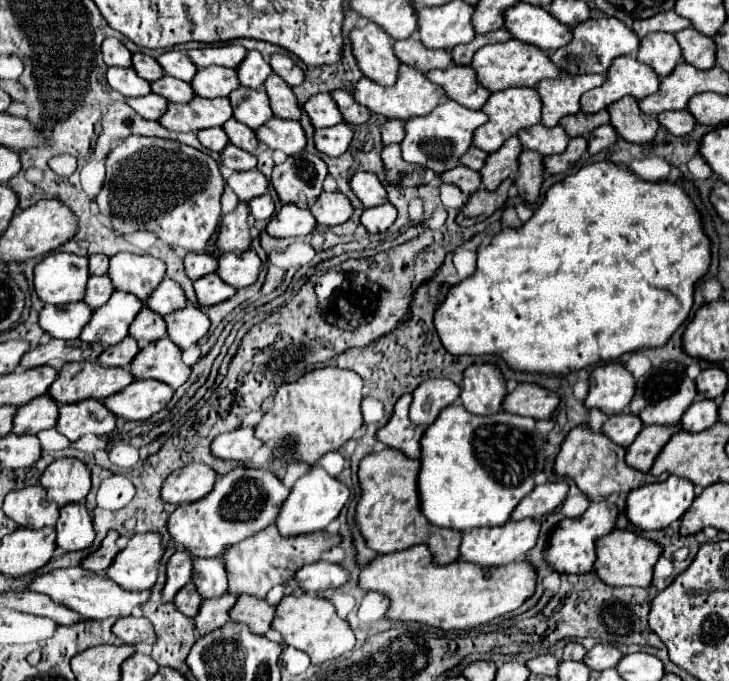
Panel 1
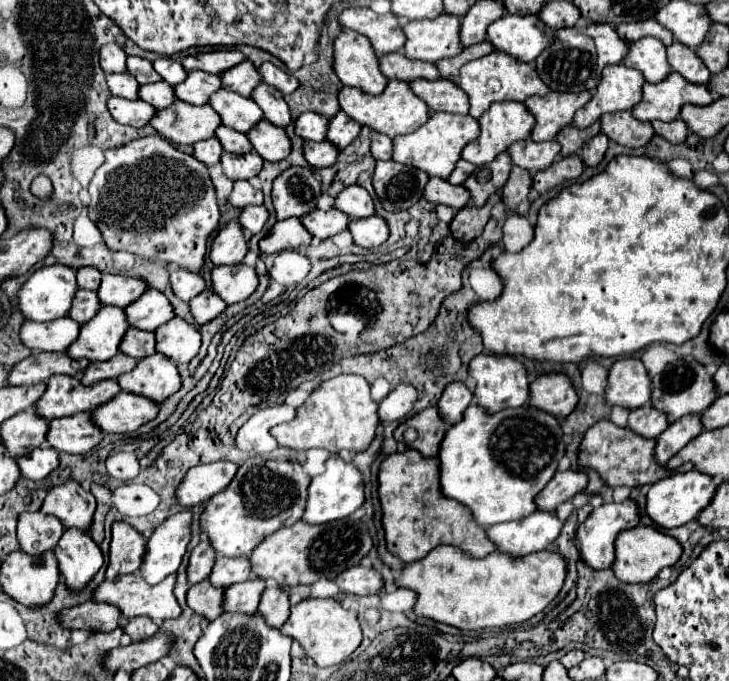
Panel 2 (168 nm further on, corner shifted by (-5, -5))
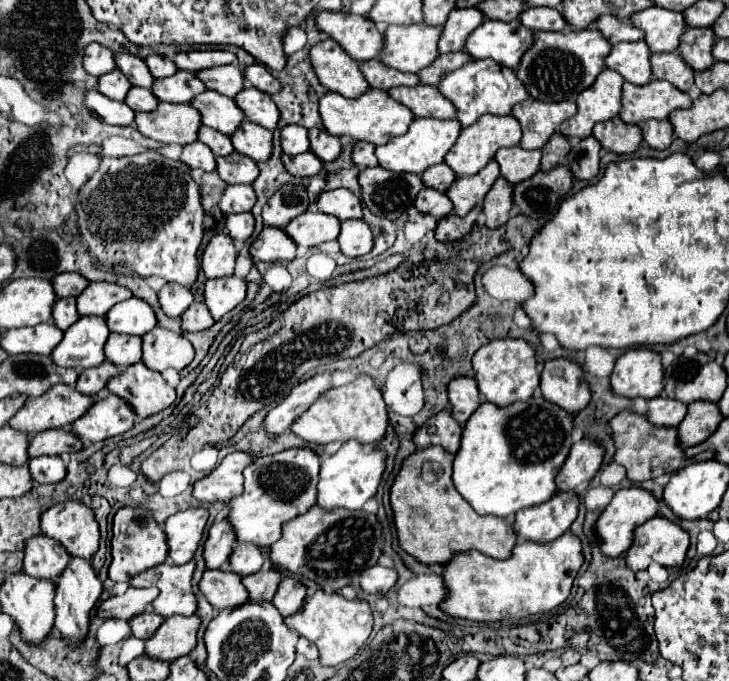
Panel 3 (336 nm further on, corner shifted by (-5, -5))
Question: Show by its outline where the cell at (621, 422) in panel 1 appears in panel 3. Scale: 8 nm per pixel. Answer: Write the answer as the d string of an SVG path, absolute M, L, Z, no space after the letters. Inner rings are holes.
M656 396L648 400L648 412L646 418L648 422L658 428L672 428L678 426L680 420L686 414L686 406L680 404L678 400L668 400L666 396Z

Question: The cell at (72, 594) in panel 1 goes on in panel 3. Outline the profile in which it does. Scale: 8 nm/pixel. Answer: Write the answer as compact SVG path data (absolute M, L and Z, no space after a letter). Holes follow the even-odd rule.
M192 560L182 566L170 566L168 562L162 562L154 568L148 568L132 576L130 586L134 588L158 586L160 596L150 604L150 610L164 618L170 618L174 614L192 616L192 612L196 612L196 596L190 584L192 572L194 572Z

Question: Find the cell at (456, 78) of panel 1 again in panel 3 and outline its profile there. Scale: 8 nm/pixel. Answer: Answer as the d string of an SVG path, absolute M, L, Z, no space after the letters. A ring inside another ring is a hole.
M418 84L414 88L408 86L396 86L388 90L388 94L398 100L400 104L408 106L416 118L432 116L432 118L454 118L456 116L456 106L438 92L436 86L428 84Z

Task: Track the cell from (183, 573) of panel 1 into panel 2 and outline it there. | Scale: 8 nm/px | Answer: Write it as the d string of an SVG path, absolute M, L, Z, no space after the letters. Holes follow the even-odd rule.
M202 540L190 554L188 582L196 584L196 582L206 580L212 572L214 562L216 562L216 552L212 552L212 544L208 544L208 540Z

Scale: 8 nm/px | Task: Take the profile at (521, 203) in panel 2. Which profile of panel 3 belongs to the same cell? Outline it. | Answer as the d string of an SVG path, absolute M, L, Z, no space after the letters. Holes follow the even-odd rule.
M500 176L492 186L492 192L488 192L488 196L484 198L484 214L488 228L498 228L508 222L510 210L514 206L512 196L514 196L514 186Z

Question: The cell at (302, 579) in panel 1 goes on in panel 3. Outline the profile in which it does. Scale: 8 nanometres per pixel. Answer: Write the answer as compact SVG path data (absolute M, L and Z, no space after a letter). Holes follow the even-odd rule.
M376 564L376 566L362 572L360 588L368 594L386 594L390 588L394 588L396 580L398 580L396 570Z

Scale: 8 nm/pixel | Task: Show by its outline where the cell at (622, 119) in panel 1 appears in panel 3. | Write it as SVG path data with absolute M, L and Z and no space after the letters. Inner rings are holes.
M612 118L598 122L594 126L594 136L606 150L616 154L630 154L642 144L642 130L636 124L626 124L622 118Z

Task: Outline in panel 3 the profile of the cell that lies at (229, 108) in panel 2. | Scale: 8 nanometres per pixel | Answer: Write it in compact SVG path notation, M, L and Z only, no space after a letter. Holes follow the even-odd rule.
M206 90L196 96L196 100L192 100L192 106L200 110L204 126L210 126L228 136L234 134L244 120L244 112L234 104L234 98L228 98L214 90Z

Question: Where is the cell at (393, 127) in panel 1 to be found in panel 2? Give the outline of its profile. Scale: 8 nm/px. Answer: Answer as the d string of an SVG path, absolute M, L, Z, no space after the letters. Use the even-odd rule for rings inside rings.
M372 132L372 136L370 136L370 152L372 152L374 160L388 160L390 152L392 152L392 140L388 136Z

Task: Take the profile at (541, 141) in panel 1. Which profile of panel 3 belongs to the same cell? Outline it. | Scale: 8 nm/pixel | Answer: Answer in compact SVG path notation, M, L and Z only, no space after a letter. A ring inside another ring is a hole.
M512 146L500 148L494 158L500 164L502 176L510 184L518 184L520 180L526 180L540 170L542 150L524 150L520 146Z

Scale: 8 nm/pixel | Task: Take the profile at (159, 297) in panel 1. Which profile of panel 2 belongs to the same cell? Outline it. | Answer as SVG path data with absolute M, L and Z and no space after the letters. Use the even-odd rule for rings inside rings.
M146 290L140 298L136 298L128 308L124 310L128 316L128 324L138 330L154 332L158 326L166 324L174 318L174 310L168 302L168 298L162 292Z

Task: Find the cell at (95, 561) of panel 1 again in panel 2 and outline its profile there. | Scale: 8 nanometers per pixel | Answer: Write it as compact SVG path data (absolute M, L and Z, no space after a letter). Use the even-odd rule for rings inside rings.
M128 522L112 524L112 544L110 544L110 564L106 568L106 578L114 580L122 574L132 574L140 568L144 558L146 538Z

